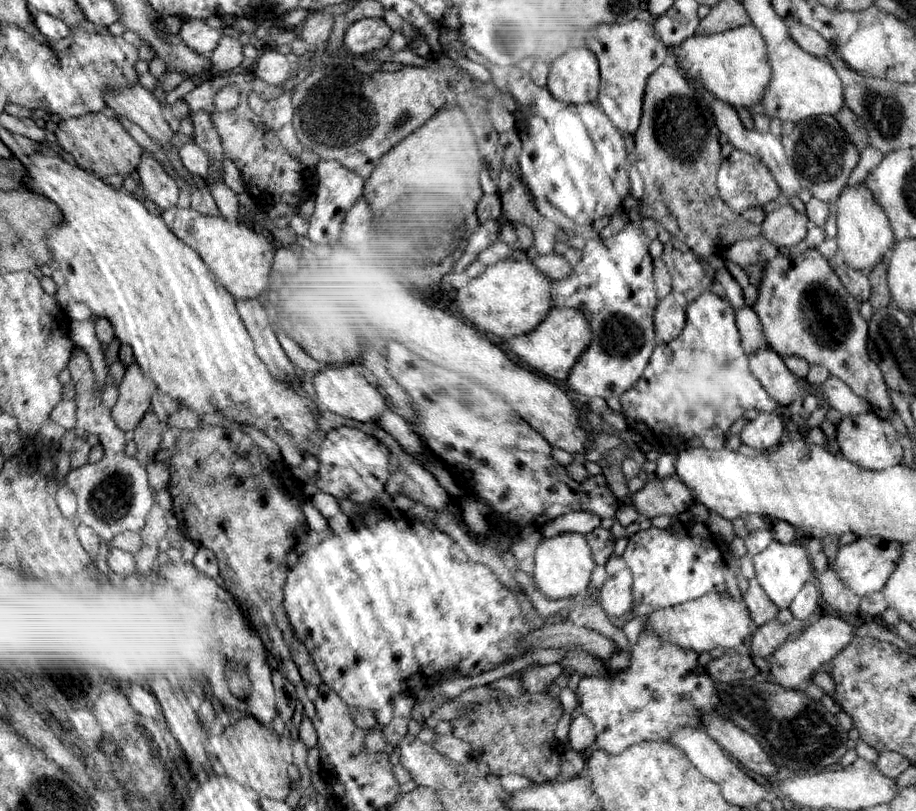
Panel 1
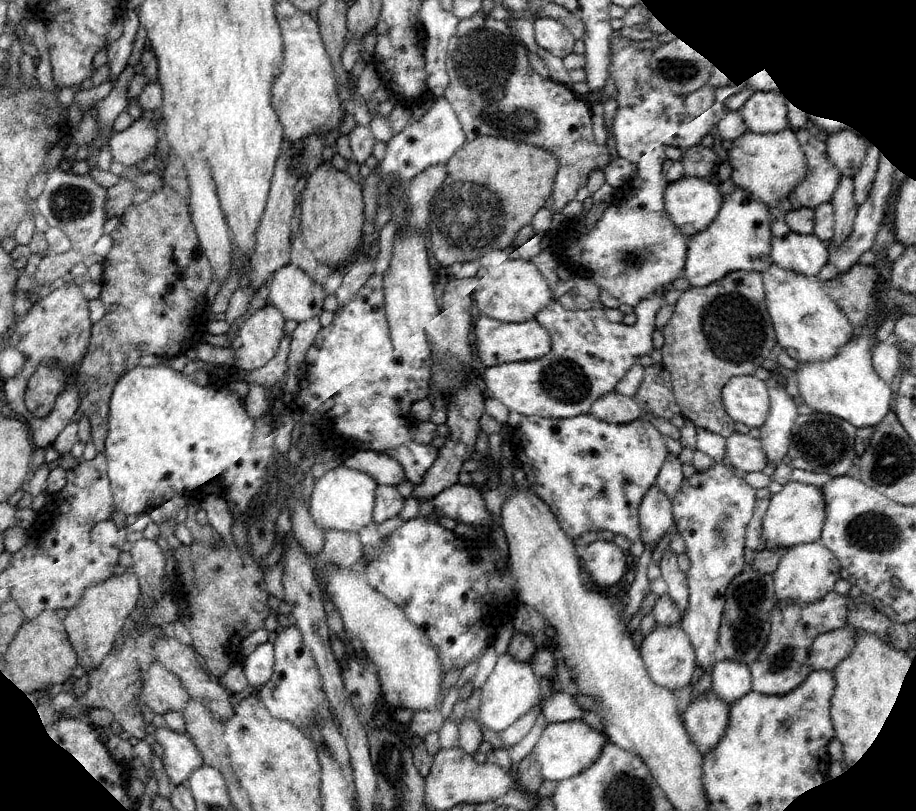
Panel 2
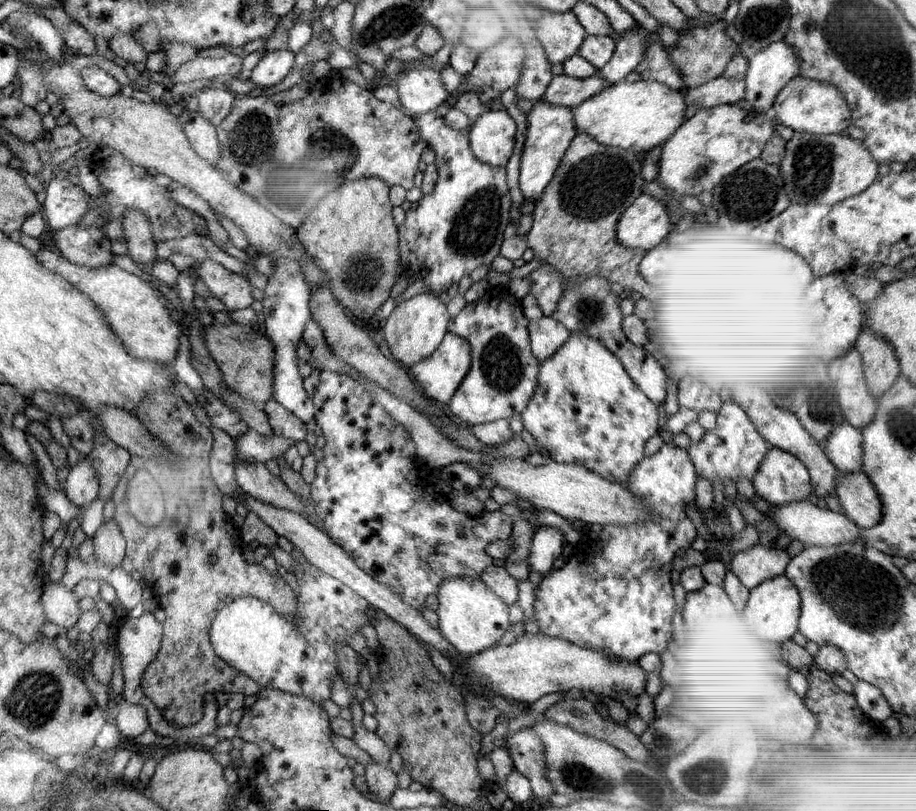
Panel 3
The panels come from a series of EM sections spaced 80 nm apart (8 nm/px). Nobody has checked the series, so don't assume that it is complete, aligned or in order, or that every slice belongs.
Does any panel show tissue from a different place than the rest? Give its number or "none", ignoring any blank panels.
none

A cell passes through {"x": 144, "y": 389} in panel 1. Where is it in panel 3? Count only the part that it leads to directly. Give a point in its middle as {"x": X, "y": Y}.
{"x": 83, "y": 483}

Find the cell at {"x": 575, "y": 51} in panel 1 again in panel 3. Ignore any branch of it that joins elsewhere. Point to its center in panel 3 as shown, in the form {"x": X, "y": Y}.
{"x": 492, "y": 136}

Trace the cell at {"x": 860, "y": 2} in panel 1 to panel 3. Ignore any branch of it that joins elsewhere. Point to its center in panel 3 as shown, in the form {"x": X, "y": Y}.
{"x": 771, "y": 69}

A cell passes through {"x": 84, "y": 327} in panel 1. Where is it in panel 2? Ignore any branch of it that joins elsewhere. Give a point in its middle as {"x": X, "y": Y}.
{"x": 107, "y": 110}

